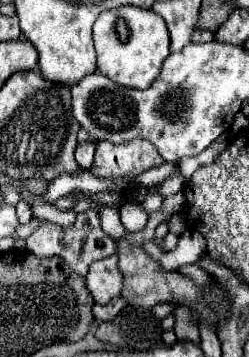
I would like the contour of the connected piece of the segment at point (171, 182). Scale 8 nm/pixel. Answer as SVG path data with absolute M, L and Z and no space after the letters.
M176 163L176 169L174 169L174 173L170 175L170 177L166 177L158 187L156 187L156 193L160 195L160 197L168 197L168 195L174 195L174 193L178 193L178 191L182 191L182 187L184 187L184 177L182 177L182 173L180 173L180 167L178 167L178 163Z

